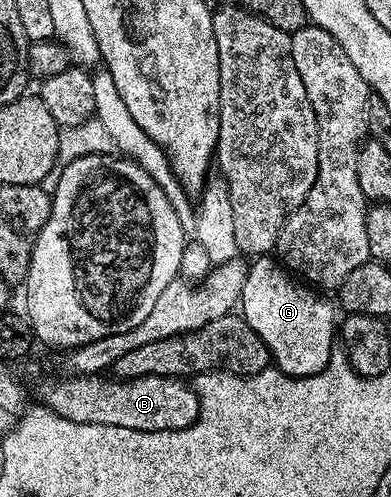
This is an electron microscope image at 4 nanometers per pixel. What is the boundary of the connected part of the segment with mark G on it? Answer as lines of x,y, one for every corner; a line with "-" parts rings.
260,255
253,261
248,265
248,278
238,302
239,308
244,308
244,322
266,343
275,368
292,377
322,372
334,352
332,340
338,337
334,305
332,310
330,302
323,301
315,288
297,280
275,256

